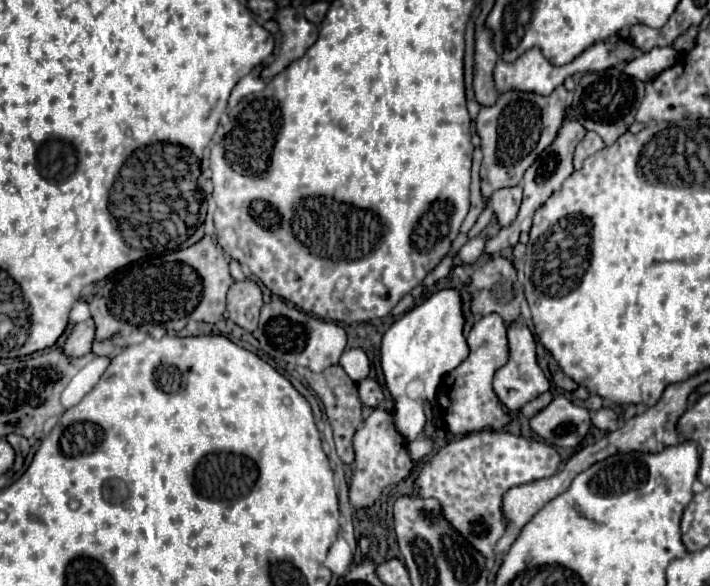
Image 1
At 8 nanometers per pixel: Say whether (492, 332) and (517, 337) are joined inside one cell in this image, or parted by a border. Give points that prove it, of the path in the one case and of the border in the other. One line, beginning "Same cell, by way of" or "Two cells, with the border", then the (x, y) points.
Two cells, with the border (508, 324), (509, 360), (505, 366), (496, 370), (493, 379), (493, 389), (498, 395), (500, 402), (512, 413)

